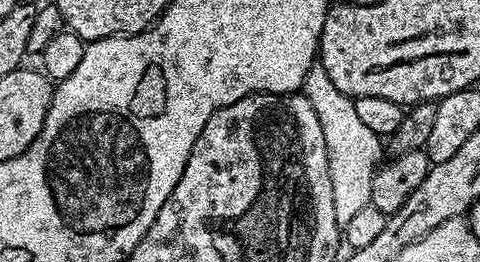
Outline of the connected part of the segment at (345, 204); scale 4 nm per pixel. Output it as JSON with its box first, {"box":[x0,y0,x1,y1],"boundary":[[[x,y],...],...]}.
{"box":[301,63,385,230],"boundary":[[[314,63],[307,72],[307,77],[303,79],[301,89],[302,95],[306,96],[309,106],[317,114],[317,122],[321,122],[321,130],[325,134],[325,146],[329,154],[329,182],[333,182],[333,218],[335,224],[342,230],[349,226],[349,221],[358,214],[360,210],[365,210],[365,206],[371,203],[371,187],[373,186],[373,174],[377,165],[384,159],[385,144],[369,126],[364,126],[361,117],[355,109],[355,101],[347,96],[337,86],[333,86],[333,78],[325,74],[325,66],[321,63]]]}

